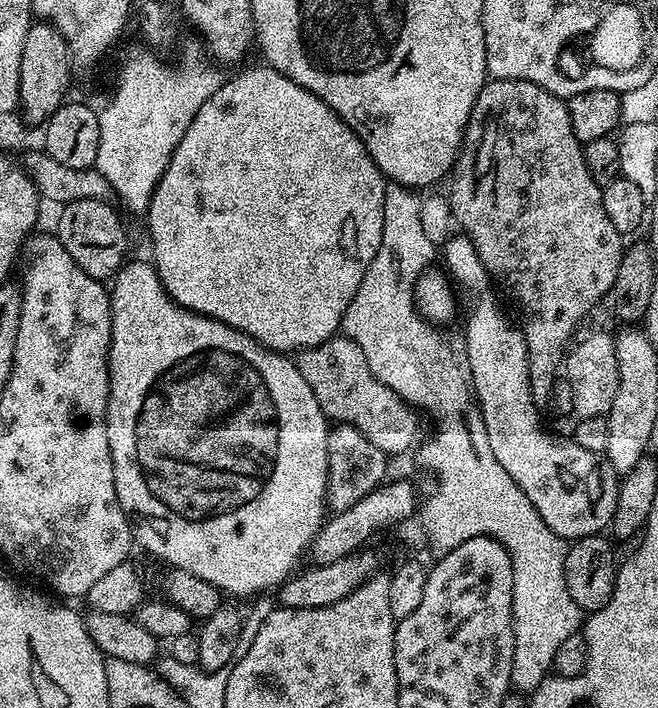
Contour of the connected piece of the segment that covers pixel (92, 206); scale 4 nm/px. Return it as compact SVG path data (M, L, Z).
M103 200L70 202L59 209L60 221L54 228L62 246L66 246L66 254L70 254L70 258L74 258L74 262L78 262L78 266L86 270L86 274L101 282L115 277L120 271L126 260L124 251L128 248L128 240L124 237L124 224L110 205L111 203Z

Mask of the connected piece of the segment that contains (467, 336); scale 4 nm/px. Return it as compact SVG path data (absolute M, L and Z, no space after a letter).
M463 234L455 235L445 242L444 248L442 244L445 264L443 267L451 283L458 289L459 295L472 296L468 300L468 317L464 320L464 352L468 355L466 372L470 377L474 399L479 404L480 413L486 422L490 450L494 450L494 458L498 458L502 470L506 470L506 474L514 478L522 494L526 494L526 498L530 498L530 502L538 510L542 522L546 522L546 526L550 526L556 536L562 537L565 542L571 542L580 540L583 536L603 533L611 525L616 514L621 477L617 476L614 466L601 453L582 450L582 446L578 446L571 438L559 440L540 425L540 416L536 413L539 412L538 405L532 400L530 390L528 351L524 334L513 321L511 324L504 317L504 312L492 293L494 281L486 266L482 266L482 258L478 258L478 250L474 250L472 239Z

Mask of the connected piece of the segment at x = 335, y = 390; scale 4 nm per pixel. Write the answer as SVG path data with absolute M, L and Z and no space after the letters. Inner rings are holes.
M337 334L318 346L303 349L295 357L295 362L329 421L354 425L366 434L366 438L370 438L370 442L374 442L374 446L378 446L378 450L392 458L410 451L412 447L413 451L421 443L417 409L394 394L390 386L374 378L358 342Z

